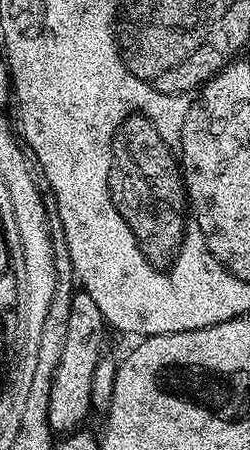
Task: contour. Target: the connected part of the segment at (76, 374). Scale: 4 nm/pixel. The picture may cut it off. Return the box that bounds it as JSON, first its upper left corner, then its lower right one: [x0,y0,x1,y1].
[49,289,109,434]

